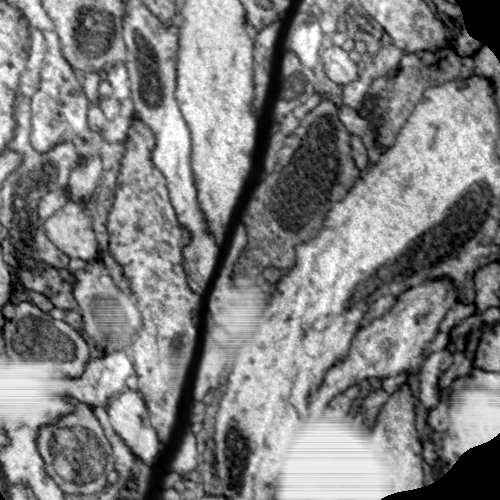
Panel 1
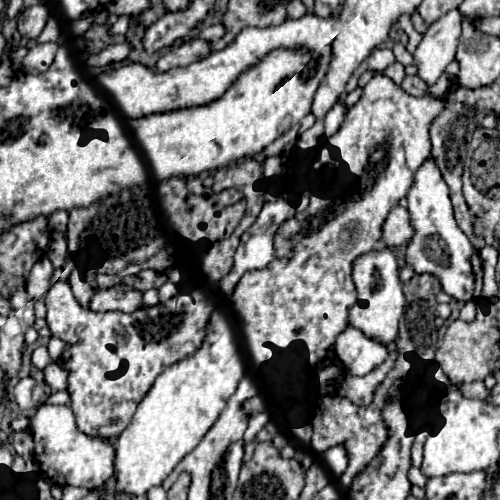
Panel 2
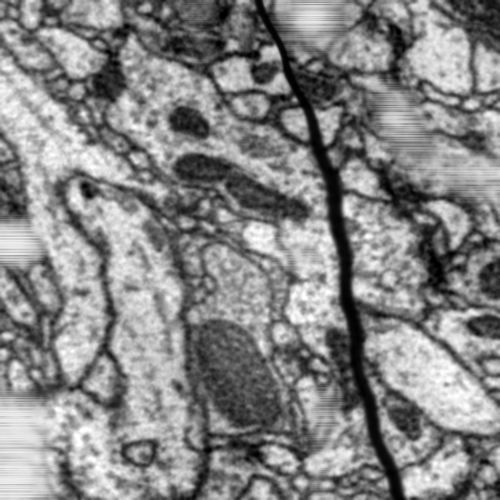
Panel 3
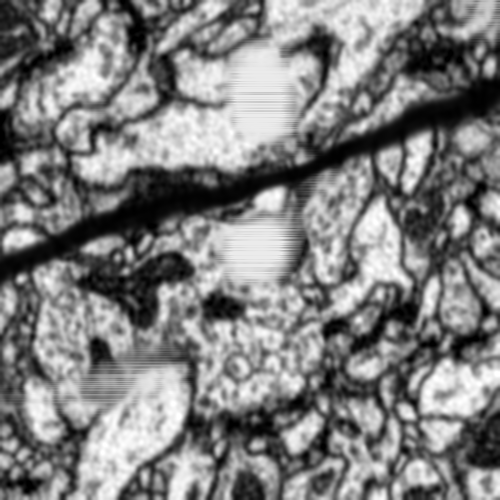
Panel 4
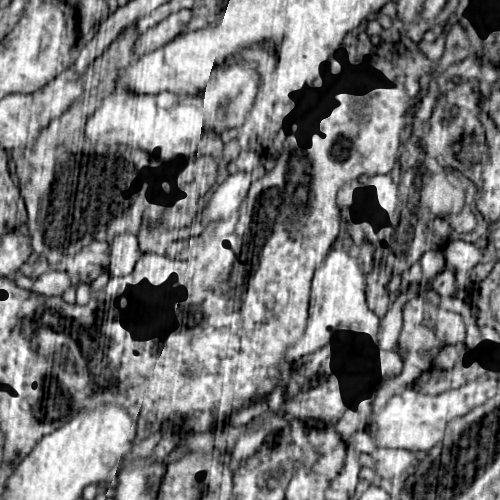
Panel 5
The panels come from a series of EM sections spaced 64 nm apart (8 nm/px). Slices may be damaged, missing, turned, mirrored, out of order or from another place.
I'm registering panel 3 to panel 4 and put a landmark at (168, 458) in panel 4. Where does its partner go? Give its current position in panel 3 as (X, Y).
(471, 358)

